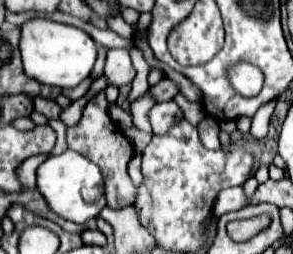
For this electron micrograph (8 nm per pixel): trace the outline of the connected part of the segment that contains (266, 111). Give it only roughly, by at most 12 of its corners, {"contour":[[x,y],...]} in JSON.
{"contour":[[276,100],[260,106],[252,118],[250,134],[264,138]]}

